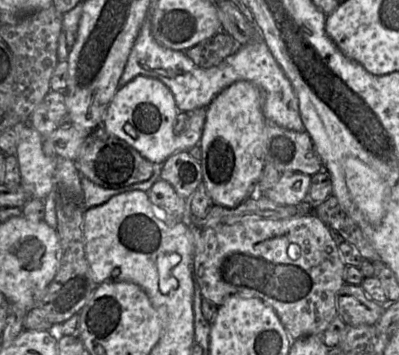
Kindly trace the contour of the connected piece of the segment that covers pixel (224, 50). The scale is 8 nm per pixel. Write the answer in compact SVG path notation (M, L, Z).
M220 31L196 46L185 51L186 55L201 68L211 68L235 54L240 44L227 32Z

